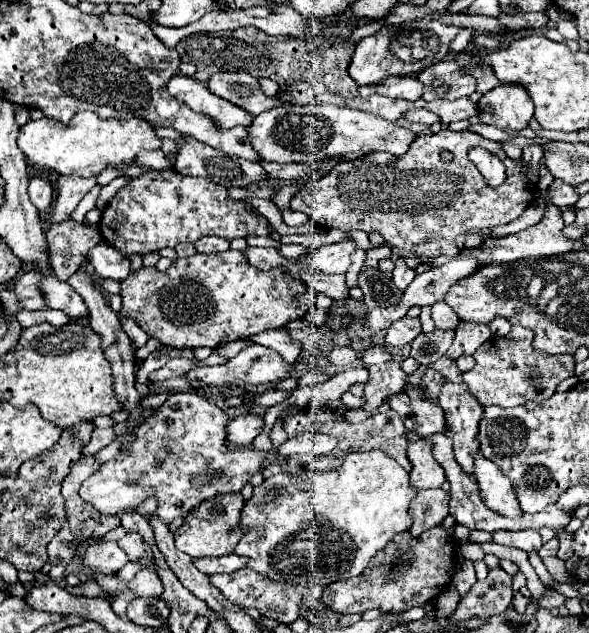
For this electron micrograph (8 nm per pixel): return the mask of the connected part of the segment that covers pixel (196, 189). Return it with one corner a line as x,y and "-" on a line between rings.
144,167
140,177
130,179
128,185
108,201
98,231
108,245
120,249
120,253
130,259
132,255
144,257
162,247
176,247
182,241
194,243
202,235
218,235
232,241
236,237
244,239
246,235
272,235
274,229
252,205
232,199
228,189
220,183

